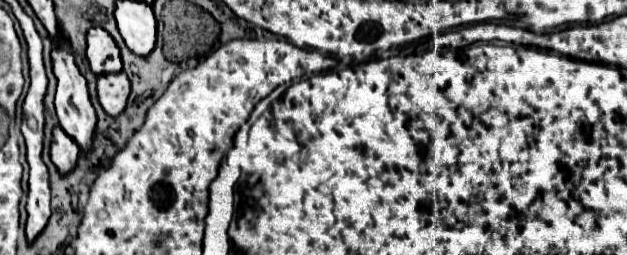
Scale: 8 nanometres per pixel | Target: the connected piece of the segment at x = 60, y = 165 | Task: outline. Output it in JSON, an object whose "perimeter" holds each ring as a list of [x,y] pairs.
{"perimeter":[[[57,125],[53,129],[53,141],[51,141],[51,161],[55,163],[55,167],[61,173],[69,173],[75,167],[79,153],[81,147]]]}

